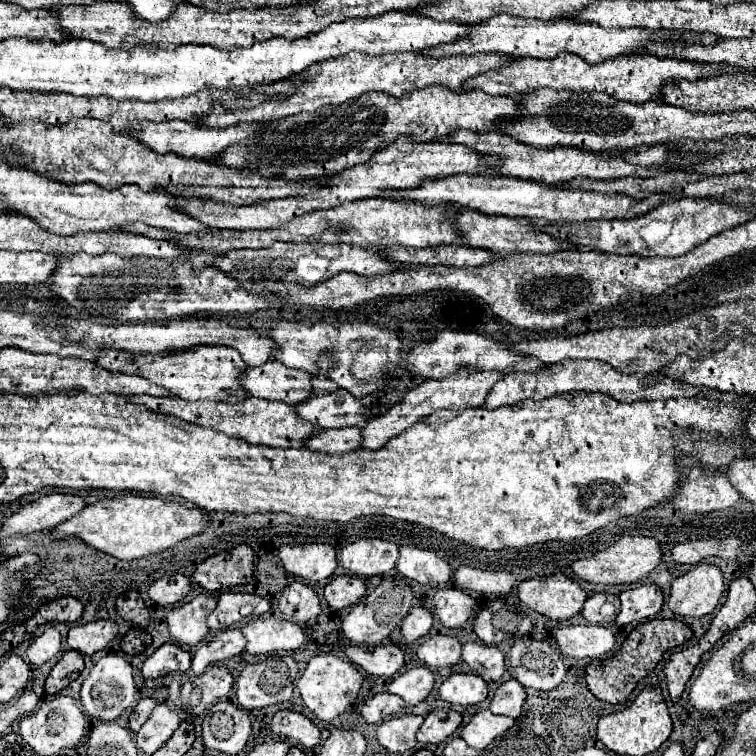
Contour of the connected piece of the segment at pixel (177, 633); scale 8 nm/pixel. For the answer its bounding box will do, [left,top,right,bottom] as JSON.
[166,595,216,645]

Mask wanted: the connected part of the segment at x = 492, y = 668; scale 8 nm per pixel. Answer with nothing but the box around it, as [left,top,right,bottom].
[462,643,506,681]

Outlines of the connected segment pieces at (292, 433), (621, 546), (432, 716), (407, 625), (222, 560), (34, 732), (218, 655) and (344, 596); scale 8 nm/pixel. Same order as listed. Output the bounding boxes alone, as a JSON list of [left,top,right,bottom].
[[134,395,314,447],[572,537,662,585],[416,709,462,743],[402,609,434,643],[192,545,252,591],[19,695,86,755],[192,629,246,675],[324,575,366,611]]

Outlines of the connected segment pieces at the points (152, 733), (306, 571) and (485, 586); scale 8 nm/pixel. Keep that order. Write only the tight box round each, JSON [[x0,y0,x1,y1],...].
[[136,705,180,755],[278,545,336,583],[454,565,516,595]]

